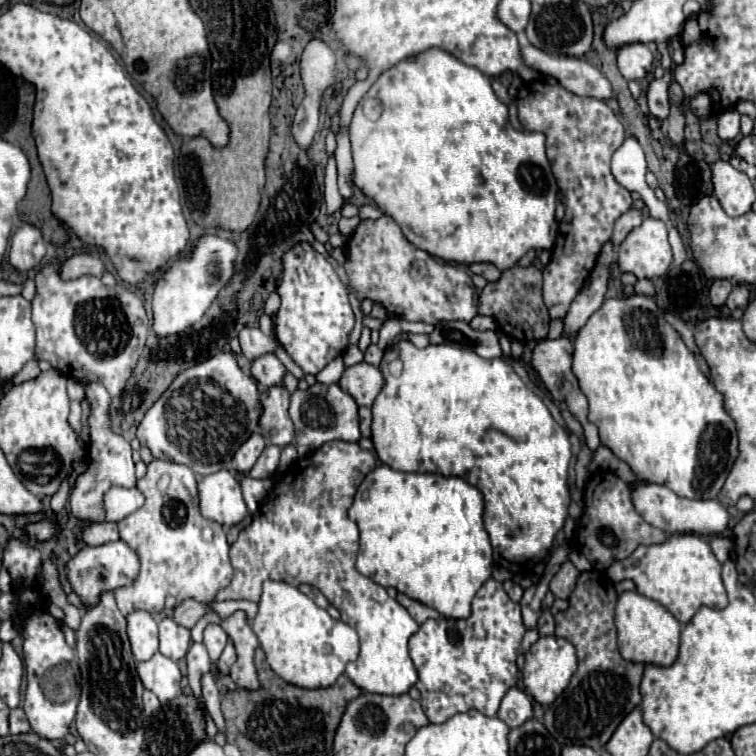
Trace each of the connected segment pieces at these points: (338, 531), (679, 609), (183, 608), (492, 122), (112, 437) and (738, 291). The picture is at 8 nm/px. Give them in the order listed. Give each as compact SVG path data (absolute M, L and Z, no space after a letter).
M327 442L305 462L299 462L297 466L293 464L275 484L259 516L255 516L253 522L243 528L239 538L231 544L229 556L235 568L235 576L231 584L217 594L217 600L251 600L255 596L261 596L261 586L265 580L281 580L293 586L311 584L319 588L327 596L327 600L341 612L341 620L355 628L361 640L361 654L355 662L347 664L345 674L353 680L357 688L365 692L399 696L407 694L409 688L415 686L419 680L417 668L407 650L409 638L419 630L419 624L415 624L409 612L401 604L397 604L383 586L357 572L355 558L359 550L359 530L347 518L347 508L353 504L353 496L359 484L375 466L375 452L363 450L359 444L353 442Z
M677 534L669 536L663 544L639 546L627 560L611 564L607 576L613 582L631 578L641 596L663 604L681 624L687 624L701 606L727 606L727 594L721 582L721 564L713 556L705 538L697 534Z
M183 600L175 610L173 610L173 620L183 624L185 628L193 628L205 614L213 612L209 602L197 602L197 600Z
M431 48L415 60L403 60L397 66L385 70L377 82L369 88L369 92L359 102L353 120L349 124L351 134L351 150L353 150L353 164L355 164L355 186L363 190L365 196L373 198L383 214L391 216L407 236L407 240L429 252L435 258L441 258L445 262L457 262L457 264L475 264L475 262L491 262L501 272L513 268L521 256L525 256L529 250L551 250L553 238L551 238L551 226L557 222L555 218L555 202L557 202L557 180L551 172L549 160L545 156L545 136L541 132L521 132L509 124L507 106L495 96L491 88L491 80L483 76L477 68L471 68L457 60L453 54Z
M91 382L85 388L87 398L91 400L91 416L89 416L89 426L91 426L91 446L89 446L89 468L85 474L81 474L77 478L77 486L75 490L71 490L71 514L77 516L79 520L103 520L103 494L111 488L111 486L123 486L123 488L133 488L135 486L135 462L131 458L131 444L111 432L109 428L109 402L111 396L109 392L99 384L99 382Z
M737 286L737 288L733 288L733 292L729 294L725 304L733 310L733 308L745 308L747 302L749 302L749 290L745 286Z

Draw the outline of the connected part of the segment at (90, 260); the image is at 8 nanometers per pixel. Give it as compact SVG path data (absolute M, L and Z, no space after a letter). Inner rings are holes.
M75 254L75 256L67 258L63 262L63 268L61 268L61 276L65 280L75 280L75 278L85 276L85 274L101 278L105 272L107 272L105 264L93 254Z

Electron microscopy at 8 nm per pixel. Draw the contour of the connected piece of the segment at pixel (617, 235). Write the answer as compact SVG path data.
M631 208L629 212L625 212L617 222L615 222L615 230L613 230L613 244L615 246L619 246L623 240L625 240L625 236L635 228L635 226L639 226L643 222L643 212L641 210L637 210L637 208Z

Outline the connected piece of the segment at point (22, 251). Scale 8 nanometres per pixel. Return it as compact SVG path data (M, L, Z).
M23 224L11 238L9 260L19 272L29 272L41 264L45 256L45 240L33 224Z

